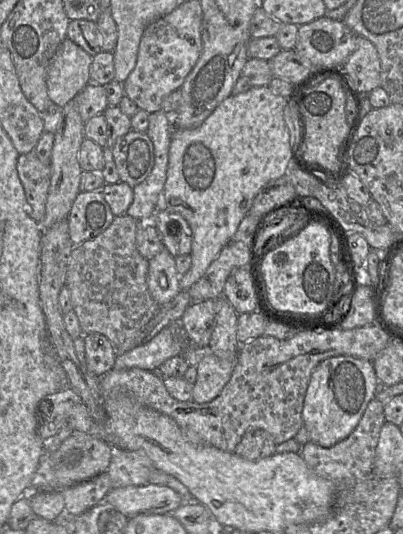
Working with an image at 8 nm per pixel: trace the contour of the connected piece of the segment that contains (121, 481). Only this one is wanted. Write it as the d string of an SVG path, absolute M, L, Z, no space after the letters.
M112 447L112 456L107 473L111 488L144 486L153 469L152 460L142 451L129 451Z

